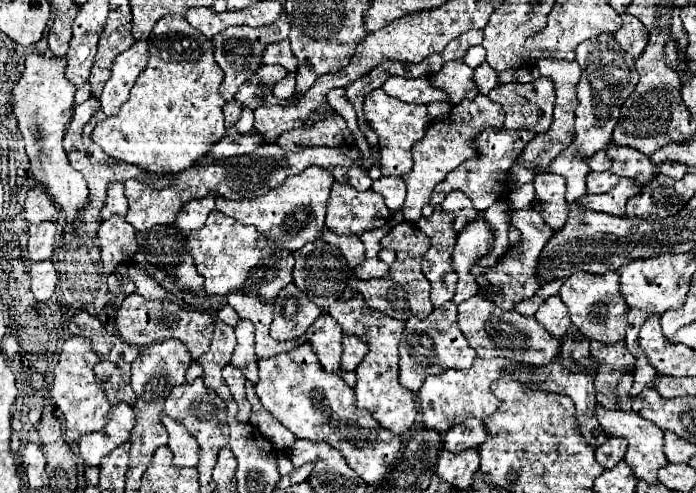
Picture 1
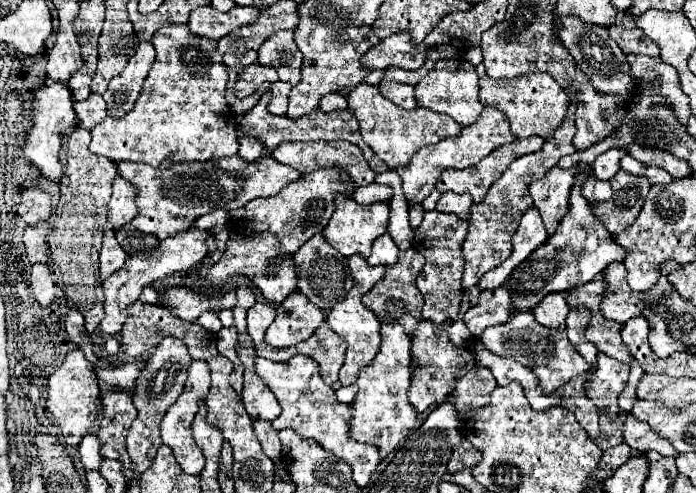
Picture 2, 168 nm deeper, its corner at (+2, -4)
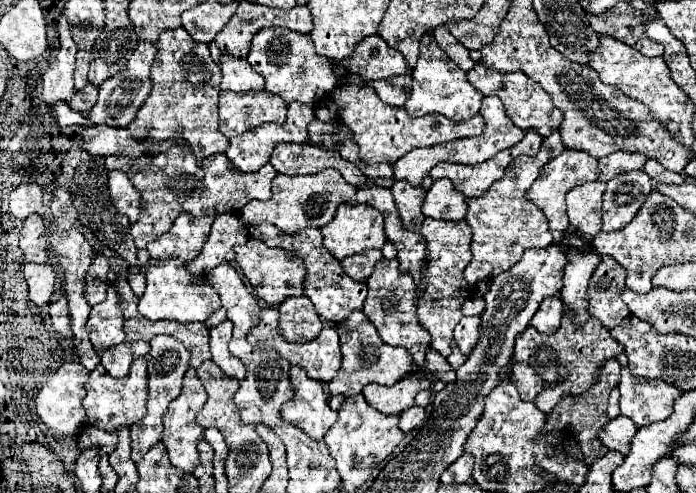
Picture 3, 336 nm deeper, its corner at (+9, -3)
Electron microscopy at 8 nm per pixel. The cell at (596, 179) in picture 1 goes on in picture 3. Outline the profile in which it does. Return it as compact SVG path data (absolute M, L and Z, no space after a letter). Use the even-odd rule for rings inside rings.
M588 182L582 186L576 186L566 194L566 204L568 204L568 218L570 224L584 236L592 238L600 232L600 208L602 208L602 194L606 190L604 182Z

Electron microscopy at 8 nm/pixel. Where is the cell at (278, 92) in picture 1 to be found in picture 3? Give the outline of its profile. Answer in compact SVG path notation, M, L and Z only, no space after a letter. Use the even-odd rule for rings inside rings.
M268 90L252 94L220 92L218 108L220 132L228 138L242 134L250 128L256 128L264 122L284 124L286 120L286 102L282 102L278 94L270 94Z

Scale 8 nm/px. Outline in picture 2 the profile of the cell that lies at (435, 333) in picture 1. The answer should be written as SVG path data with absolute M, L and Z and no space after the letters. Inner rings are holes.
M423 321L419 323L415 335L411 337L413 341L411 357L419 363L419 367L413 369L411 387L409 387L409 403L415 407L417 415L427 411L431 405L439 405L445 399L445 395L449 395L455 389L457 379L461 379L475 367L471 351L459 349L449 341L447 337L449 327L451 323L445 323L445 327L433 327L433 323Z

